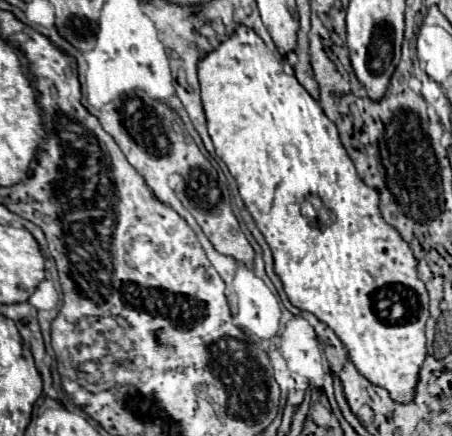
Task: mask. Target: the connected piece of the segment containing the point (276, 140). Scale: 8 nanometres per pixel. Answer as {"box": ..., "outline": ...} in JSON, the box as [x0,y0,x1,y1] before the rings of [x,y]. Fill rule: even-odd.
{"box":[199,27,429,405],"outline":[[[239,27],[227,41],[223,41],[213,53],[209,53],[201,63],[199,63],[199,83],[201,83],[201,99],[203,99],[203,109],[207,115],[207,127],[209,127],[209,135],[213,139],[215,145],[215,153],[217,157],[227,165],[227,169],[231,171],[231,175],[237,181],[239,187],[239,195],[245,203],[245,207],[249,209],[249,213],[255,219],[257,229],[263,233],[267,245],[271,247],[273,253],[273,261],[275,261],[275,273],[279,275],[283,289],[289,297],[289,301],[299,307],[301,311],[309,311],[313,313],[319,321],[327,323],[327,327],[339,337],[339,341],[343,343],[343,347],[347,349],[347,359],[355,365],[355,369],[359,369],[359,373],[363,377],[367,377],[367,381],[371,381],[373,385],[379,385],[383,389],[389,391],[389,397],[399,403],[399,405],[407,405],[415,399],[417,395],[417,385],[419,385],[419,369],[423,367],[423,361],[427,357],[427,347],[425,347],[425,323],[429,319],[429,297],[427,297],[427,289],[423,285],[423,281],[417,277],[417,257],[413,255],[411,247],[407,245],[407,241],[403,241],[403,237],[399,237],[397,229],[391,229],[391,225],[387,225],[387,221],[383,219],[383,215],[379,213],[379,193],[375,189],[371,189],[369,185],[365,185],[361,181],[361,177],[355,171],[353,161],[349,159],[345,147],[341,145],[339,139],[339,131],[335,127],[335,123],[323,113],[323,109],[319,107],[319,103],[299,85],[299,81],[293,75],[287,75],[283,71],[281,61],[265,47],[265,43],[261,41],[261,37],[257,33],[253,33],[247,27]],[[309,195],[319,195],[321,201],[325,203],[327,209],[331,209],[335,213],[335,221],[329,227],[321,227],[319,221],[313,217],[303,217],[301,213],[301,203],[303,199],[307,199]]]}

